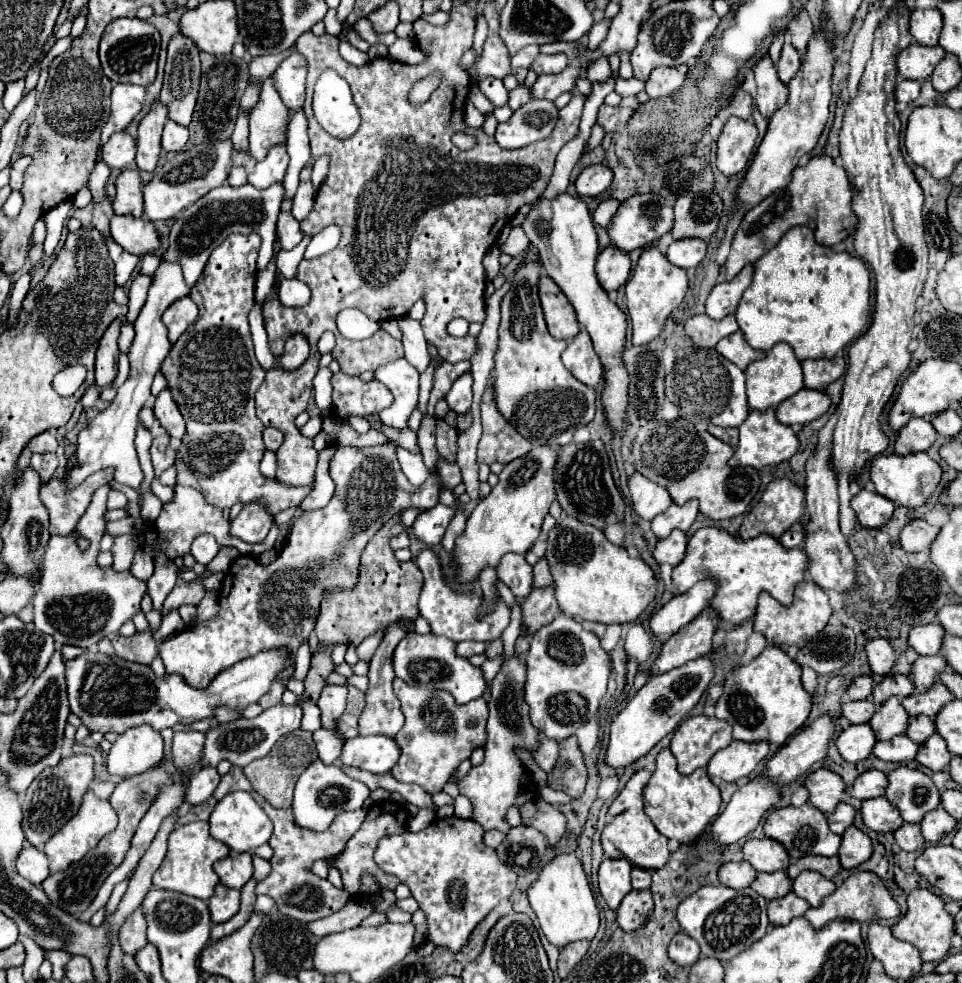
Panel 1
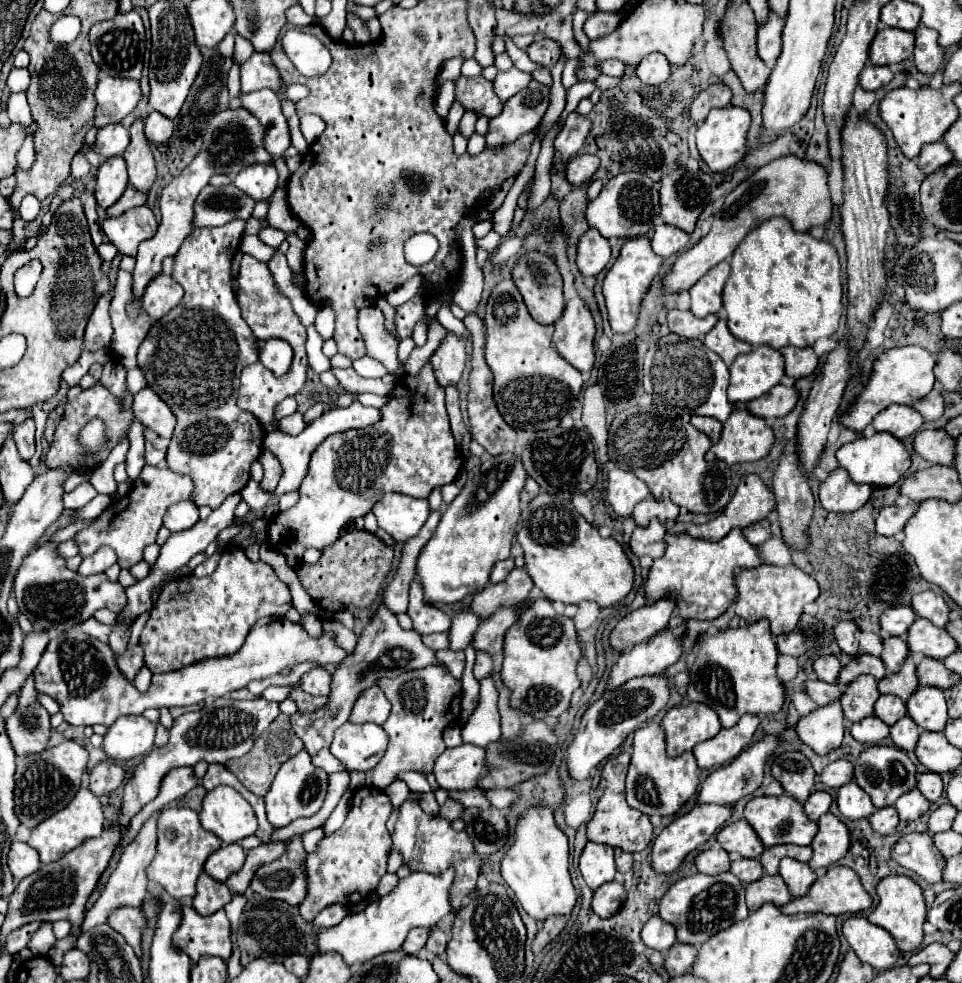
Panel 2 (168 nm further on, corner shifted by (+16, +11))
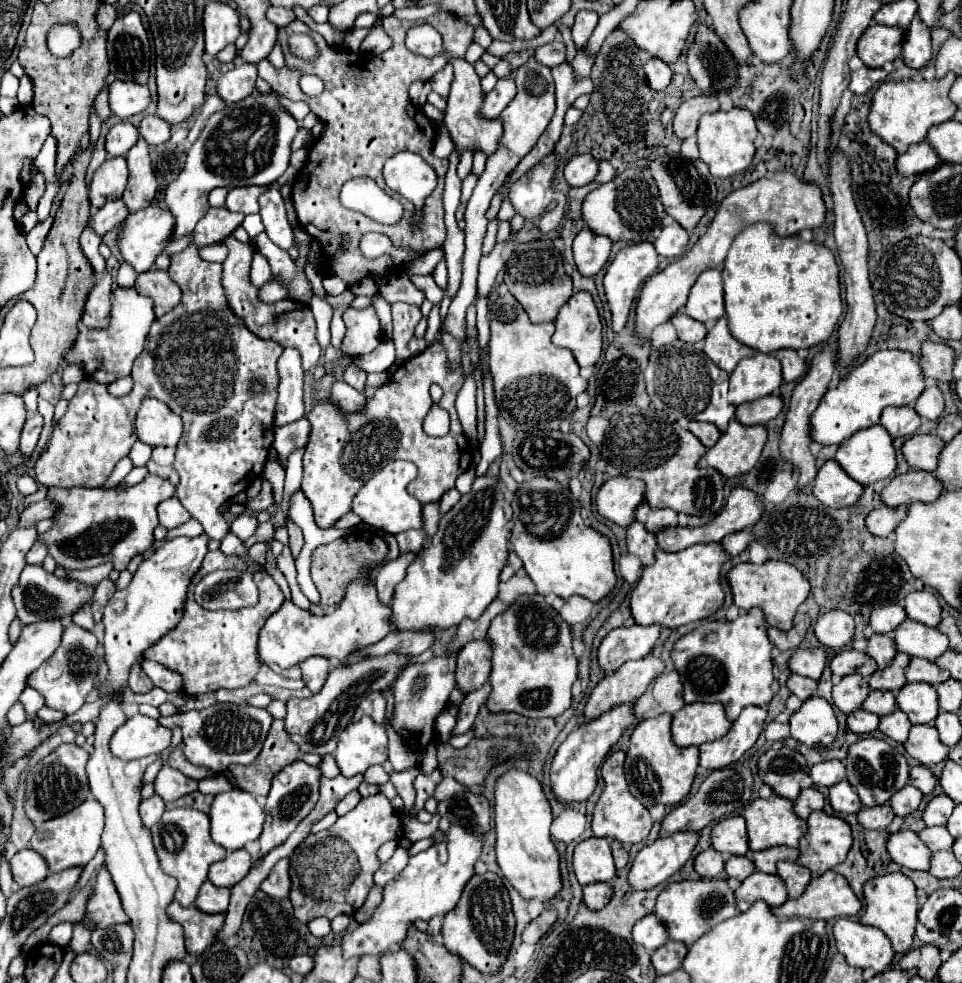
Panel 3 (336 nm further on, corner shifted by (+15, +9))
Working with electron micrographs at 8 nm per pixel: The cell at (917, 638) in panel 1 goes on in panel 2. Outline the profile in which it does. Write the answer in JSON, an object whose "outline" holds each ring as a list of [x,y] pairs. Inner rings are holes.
{"outline":[[[892,607],[882,613],[880,627],[892,637],[904,637],[912,621],[916,621],[916,613],[912,611],[912,607]]]}

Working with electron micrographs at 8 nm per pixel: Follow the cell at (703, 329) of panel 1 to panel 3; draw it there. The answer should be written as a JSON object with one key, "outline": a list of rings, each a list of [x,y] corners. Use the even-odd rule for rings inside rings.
{"outline":[[[677,313],[671,323],[675,325],[675,331],[677,331],[677,337],[685,343],[699,343],[705,339],[707,335],[707,327],[701,323],[701,321],[695,321],[691,317],[687,317],[685,313]]]}

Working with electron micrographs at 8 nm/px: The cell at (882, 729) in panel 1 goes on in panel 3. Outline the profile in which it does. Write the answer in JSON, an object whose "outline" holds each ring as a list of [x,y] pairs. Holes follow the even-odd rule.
{"outline":[[[845,675],[837,685],[833,685],[833,703],[847,715],[861,707],[869,695],[867,679],[861,675]]]}

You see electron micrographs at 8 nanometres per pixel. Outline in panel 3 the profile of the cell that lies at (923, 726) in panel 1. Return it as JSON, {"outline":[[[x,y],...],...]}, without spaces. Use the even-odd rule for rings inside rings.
{"outline":[[[871,691],[861,707],[869,713],[883,717],[883,715],[889,715],[895,709],[895,705],[897,705],[895,695],[891,691]]]}

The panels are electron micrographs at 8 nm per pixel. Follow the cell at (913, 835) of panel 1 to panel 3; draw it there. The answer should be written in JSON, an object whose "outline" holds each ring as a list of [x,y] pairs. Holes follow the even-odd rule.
{"outline":[[[877,805],[877,807],[863,807],[857,813],[857,821],[865,827],[865,829],[887,829],[887,825],[893,821],[895,813],[891,809],[891,805]]]}

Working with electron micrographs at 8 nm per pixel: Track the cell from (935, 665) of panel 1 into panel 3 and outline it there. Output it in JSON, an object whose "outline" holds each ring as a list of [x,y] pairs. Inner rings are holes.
{"outline":[[[873,635],[873,637],[867,639],[865,653],[871,659],[875,659],[875,663],[879,667],[885,667],[893,659],[897,649],[895,649],[895,643],[893,643],[893,639],[889,635]]]}

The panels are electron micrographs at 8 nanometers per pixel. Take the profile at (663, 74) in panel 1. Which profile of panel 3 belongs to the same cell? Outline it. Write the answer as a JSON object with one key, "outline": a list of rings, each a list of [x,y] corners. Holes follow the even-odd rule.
{"outline":[[[653,57],[651,61],[645,63],[643,69],[645,69],[645,75],[647,75],[649,87],[651,87],[653,91],[663,91],[663,89],[671,83],[673,73],[671,73],[671,69],[669,69],[669,65],[667,65],[665,61]]]}

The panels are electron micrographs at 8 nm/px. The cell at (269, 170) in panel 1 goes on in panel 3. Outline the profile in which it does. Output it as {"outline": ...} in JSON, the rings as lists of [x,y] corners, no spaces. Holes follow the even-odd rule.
{"outline":[[[275,185],[269,187],[269,191],[261,195],[259,203],[261,203],[259,215],[263,217],[265,233],[277,247],[281,247],[283,251],[289,251],[295,245],[295,241],[293,241],[293,229],[285,215],[285,205],[279,189]]]}

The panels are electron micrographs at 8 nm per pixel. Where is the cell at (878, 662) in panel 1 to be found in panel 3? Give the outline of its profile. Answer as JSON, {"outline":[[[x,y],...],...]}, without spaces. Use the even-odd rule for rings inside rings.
{"outline":[[[841,609],[827,611],[813,625],[813,633],[817,641],[823,647],[833,649],[833,651],[841,651],[843,647],[847,647],[853,639],[853,631],[855,631],[853,617]]]}

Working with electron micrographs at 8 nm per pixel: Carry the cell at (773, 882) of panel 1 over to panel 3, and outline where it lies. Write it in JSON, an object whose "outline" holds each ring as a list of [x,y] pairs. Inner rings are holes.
{"outline":[[[743,855],[743,857],[729,857],[725,861],[725,871],[727,871],[729,877],[733,877],[737,881],[743,881],[755,871],[755,865],[753,865],[751,857],[747,857],[747,855]]]}

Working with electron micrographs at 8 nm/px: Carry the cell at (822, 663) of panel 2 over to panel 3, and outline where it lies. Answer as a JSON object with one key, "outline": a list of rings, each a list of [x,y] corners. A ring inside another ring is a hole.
{"outline":[[[821,647],[795,649],[793,655],[789,657],[789,671],[817,681],[823,673],[825,663],[827,663],[827,655]]]}

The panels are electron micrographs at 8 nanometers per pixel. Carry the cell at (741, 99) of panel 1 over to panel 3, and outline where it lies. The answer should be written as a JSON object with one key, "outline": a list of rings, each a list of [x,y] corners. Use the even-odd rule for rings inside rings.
{"outline":[[[697,95],[689,101],[685,101],[673,119],[673,133],[679,139],[693,137],[697,131],[697,121],[705,113],[715,113],[719,109],[719,101],[713,95]]]}

